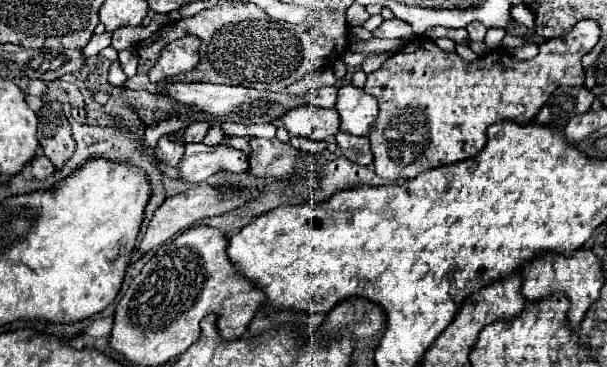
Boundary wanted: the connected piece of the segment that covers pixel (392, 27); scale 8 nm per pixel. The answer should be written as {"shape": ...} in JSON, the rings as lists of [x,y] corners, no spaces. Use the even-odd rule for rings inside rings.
{"shape":[[[392,18],[392,20],[384,20],[380,24],[380,28],[376,28],[372,32],[374,38],[404,38],[410,40],[412,38],[412,28],[408,28],[402,20]]]}

